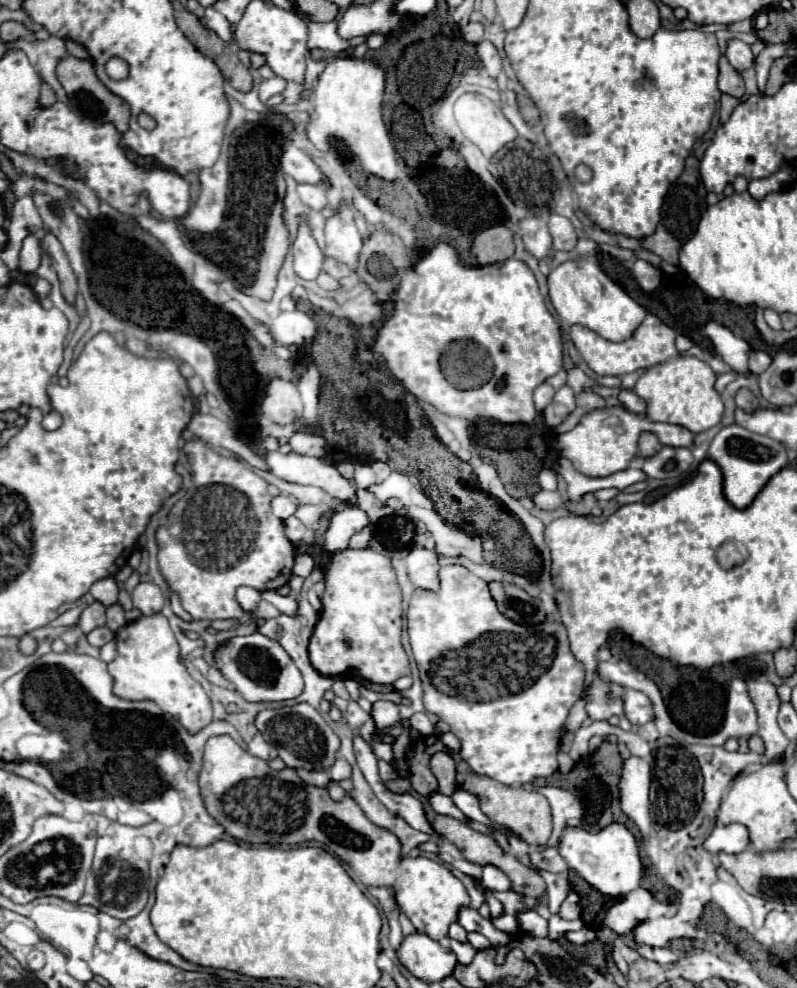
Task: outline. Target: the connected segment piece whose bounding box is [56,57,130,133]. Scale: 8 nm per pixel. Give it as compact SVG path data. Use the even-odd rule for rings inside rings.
M66 57L58 63L56 67L56 77L62 83L68 99L92 121L96 123L104 123L104 121L112 121L116 125L116 129L120 133L128 131L128 119L130 119L130 107L126 105L124 99L120 99L118 95L114 95L112 91L108 91L96 77L92 61L90 59L76 59L76 57Z

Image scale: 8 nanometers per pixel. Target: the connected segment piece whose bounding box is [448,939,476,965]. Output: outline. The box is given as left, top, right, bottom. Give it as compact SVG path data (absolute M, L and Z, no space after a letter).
M448 939L450 941L450 949L456 953L456 957L458 957L458 963L462 963L462 965L468 965L468 963L472 963L472 959L474 959L474 955L476 955L476 949L472 947L472 945L468 945L468 943L462 943L462 941L456 941L456 939Z

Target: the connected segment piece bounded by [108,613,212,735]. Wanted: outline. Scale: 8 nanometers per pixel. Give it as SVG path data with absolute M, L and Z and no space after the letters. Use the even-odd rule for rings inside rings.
M162 613L140 617L126 623L116 633L118 657L108 663L108 673L114 679L114 695L132 701L154 701L164 713L170 713L188 733L202 731L212 719L212 703L198 681L190 677L180 657L178 641Z

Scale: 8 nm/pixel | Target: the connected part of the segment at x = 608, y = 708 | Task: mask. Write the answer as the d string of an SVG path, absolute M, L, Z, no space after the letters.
M596 679L592 683L592 687L588 691L584 691L584 695L588 695L586 711L592 721L610 719L612 715L622 715L622 701L608 693L606 683L602 679Z

